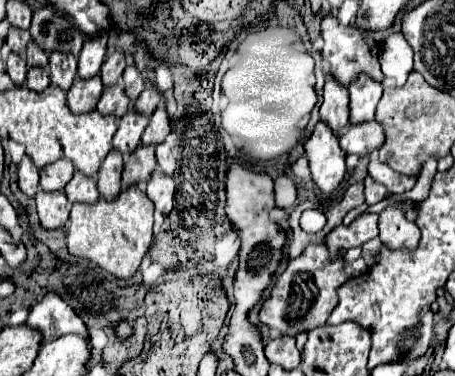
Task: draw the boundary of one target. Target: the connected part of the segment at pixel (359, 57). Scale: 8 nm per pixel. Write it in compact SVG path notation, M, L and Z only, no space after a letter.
M333 16L323 18L321 34L323 34L323 40L325 40L321 56L323 56L325 62L329 62L327 74L333 76L341 86L351 86L359 78L359 74L365 74L365 76L383 84L385 76L379 68L379 60L377 60L379 58L379 46L373 40L373 36L359 32L359 28L355 28L355 26L341 26Z

